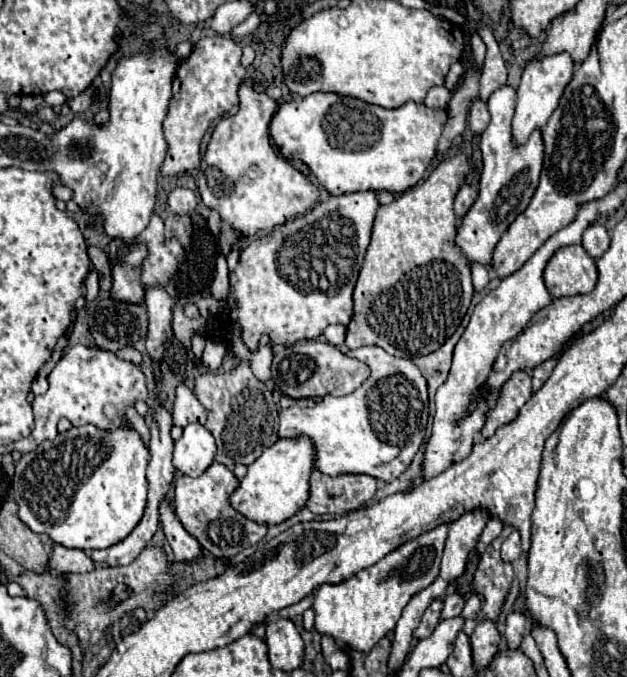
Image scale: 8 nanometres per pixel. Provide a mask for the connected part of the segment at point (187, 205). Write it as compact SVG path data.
M175 187L171 193L169 193L169 209L177 215L189 215L195 207L197 207L197 197L191 189L181 189L181 187Z

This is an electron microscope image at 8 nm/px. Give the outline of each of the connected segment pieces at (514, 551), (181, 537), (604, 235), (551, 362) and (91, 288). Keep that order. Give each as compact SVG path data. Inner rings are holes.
M513 531L505 541L503 541L503 547L501 547L501 557L503 561L507 563L513 563L521 557L521 537L519 537L519 531Z
M169 501L161 503L161 523L163 523L163 531L165 531L165 537L175 553L175 561L177 563L187 563L187 565L193 565L199 561L201 557L201 545L195 537L191 537L183 525L179 523L179 519L175 517Z
M593 223L585 233L583 233L583 249L593 257L599 259L607 249L609 249L609 233L603 223Z
M557 355L557 357L551 357L551 359L543 361L543 363L539 363L539 365L533 369L533 391L539 391L539 389L543 387L543 383L549 379L551 371L555 369L557 361L559 361L559 355Z
M91 266L85 281L85 285L86 285L85 298L88 302L93 301L98 296L99 278L97 275L98 274L96 270L93 268L93 266Z

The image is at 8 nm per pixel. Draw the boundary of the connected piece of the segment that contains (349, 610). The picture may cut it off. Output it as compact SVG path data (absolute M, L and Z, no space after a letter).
M449 523L437 525L435 529L421 533L419 537L393 549L375 565L357 571L349 579L343 579L337 585L321 585L315 591L313 601L315 629L323 635L333 635L339 647L349 645L357 651L371 651L381 637L389 635L395 629L395 623L409 599L437 577L447 531Z

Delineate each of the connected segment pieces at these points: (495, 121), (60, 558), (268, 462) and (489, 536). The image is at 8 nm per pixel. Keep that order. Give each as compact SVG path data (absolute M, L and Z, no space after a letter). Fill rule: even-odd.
M505 85L497 89L489 97L489 113L491 113L491 123L481 135L481 153L483 153L483 173L481 173L481 183L479 183L479 197L475 205L467 211L465 219L461 221L461 227L457 231L457 245L465 251L465 257L469 263L479 261L481 265L489 267L489 259L493 253L493 247L497 245L497 239L507 231L509 223L517 215L521 215L537 185L539 185L539 175L543 167L543 137L541 129L535 129L525 145L515 145L513 135L511 135L511 117L513 109L517 103L517 91L511 85Z
M53 545L51 569L57 573L87 573L95 569L95 561L91 561L81 549L67 549L63 545Z
M299 435L291 439L277 439L269 449L261 453L247 469L247 475L241 479L235 493L229 497L233 509L243 513L245 517L275 525L283 523L291 515L295 515L301 507L305 507L309 499L309 475L315 463L315 445L309 437Z
M491 517L489 519L489 523L487 523L487 527L485 527L485 531L483 531L483 535L481 535L481 543L491 543L499 533L501 533L501 529L503 529L503 523L501 523L501 519L497 519L497 517Z

